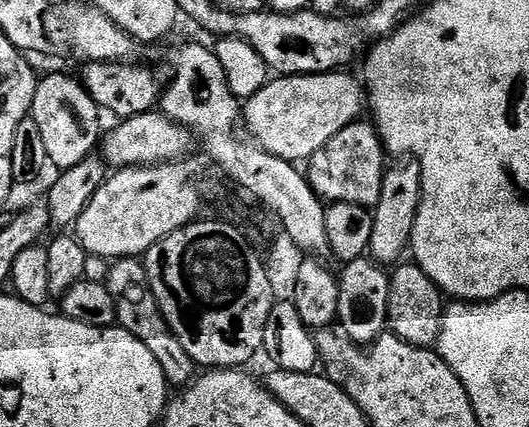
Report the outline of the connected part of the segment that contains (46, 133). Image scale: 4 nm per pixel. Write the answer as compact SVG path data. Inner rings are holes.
M45 74L40 78L37 93L33 93L29 117L37 121L37 130L41 132L45 144L47 162L52 168L59 167L60 172L65 172L96 154L101 143L99 115L101 116L101 109L78 78Z

